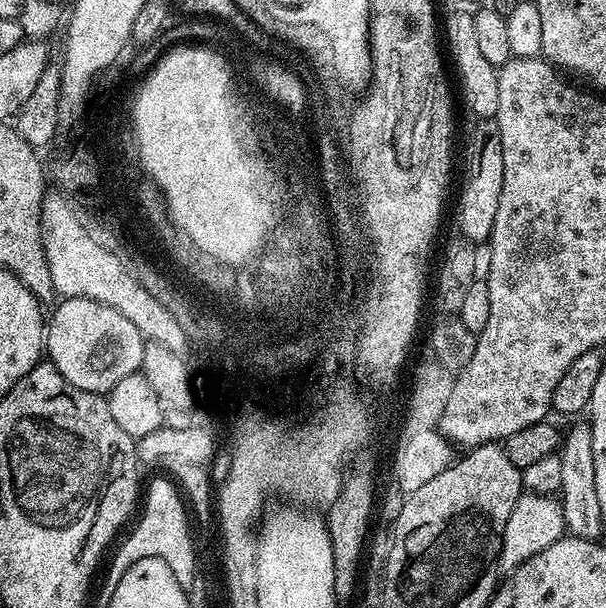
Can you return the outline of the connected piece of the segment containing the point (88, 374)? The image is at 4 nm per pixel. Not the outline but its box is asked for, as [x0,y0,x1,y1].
[44,296,147,394]

